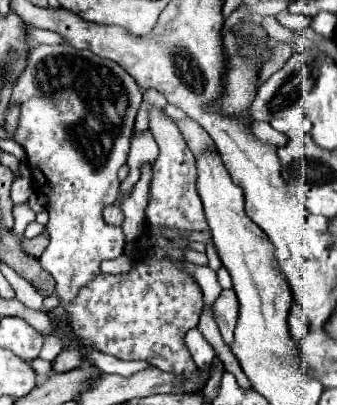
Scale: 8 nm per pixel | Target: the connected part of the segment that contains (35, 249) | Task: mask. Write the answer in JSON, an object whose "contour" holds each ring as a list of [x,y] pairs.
{"contour":[[[43,230],[39,236],[35,236],[35,238],[31,238],[31,240],[23,240],[23,248],[25,248],[25,252],[29,252],[31,256],[39,258],[39,256],[43,254],[43,250],[47,248],[47,242],[49,242],[47,230]]]}

